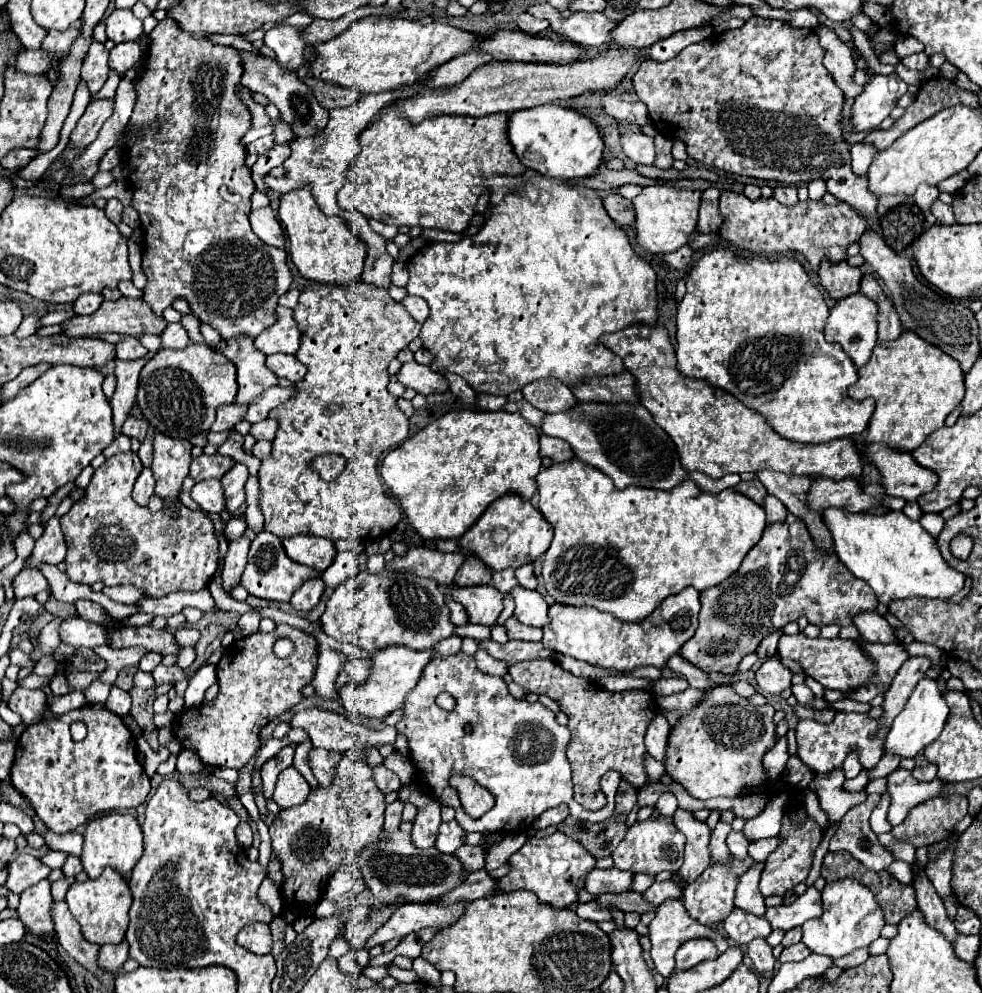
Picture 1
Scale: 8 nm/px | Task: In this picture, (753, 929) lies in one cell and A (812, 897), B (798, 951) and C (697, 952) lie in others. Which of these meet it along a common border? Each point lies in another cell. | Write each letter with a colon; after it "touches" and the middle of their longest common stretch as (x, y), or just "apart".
A: touches (768, 921)
B: apart
C: apart

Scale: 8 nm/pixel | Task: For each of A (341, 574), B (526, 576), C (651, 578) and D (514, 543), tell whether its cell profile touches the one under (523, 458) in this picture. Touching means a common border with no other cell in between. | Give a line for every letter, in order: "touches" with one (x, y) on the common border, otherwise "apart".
A: apart
B: apart
C: touches (535, 479)
D: touches (490, 504)

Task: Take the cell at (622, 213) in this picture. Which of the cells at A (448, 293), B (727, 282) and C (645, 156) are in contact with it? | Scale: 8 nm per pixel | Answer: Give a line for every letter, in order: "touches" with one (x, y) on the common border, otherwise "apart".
A: touches (608, 214)
B: apart
C: apart

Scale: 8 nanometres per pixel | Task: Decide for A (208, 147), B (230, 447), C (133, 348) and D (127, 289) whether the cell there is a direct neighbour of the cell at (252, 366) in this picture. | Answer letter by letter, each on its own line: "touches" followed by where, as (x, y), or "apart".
A: touches (241, 337)
B: apart
C: apart
D: apart

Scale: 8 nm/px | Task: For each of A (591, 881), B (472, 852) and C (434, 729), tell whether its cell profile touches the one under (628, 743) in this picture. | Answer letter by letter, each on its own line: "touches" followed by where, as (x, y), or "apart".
A: apart
B: apart
C: touches (599, 779)

